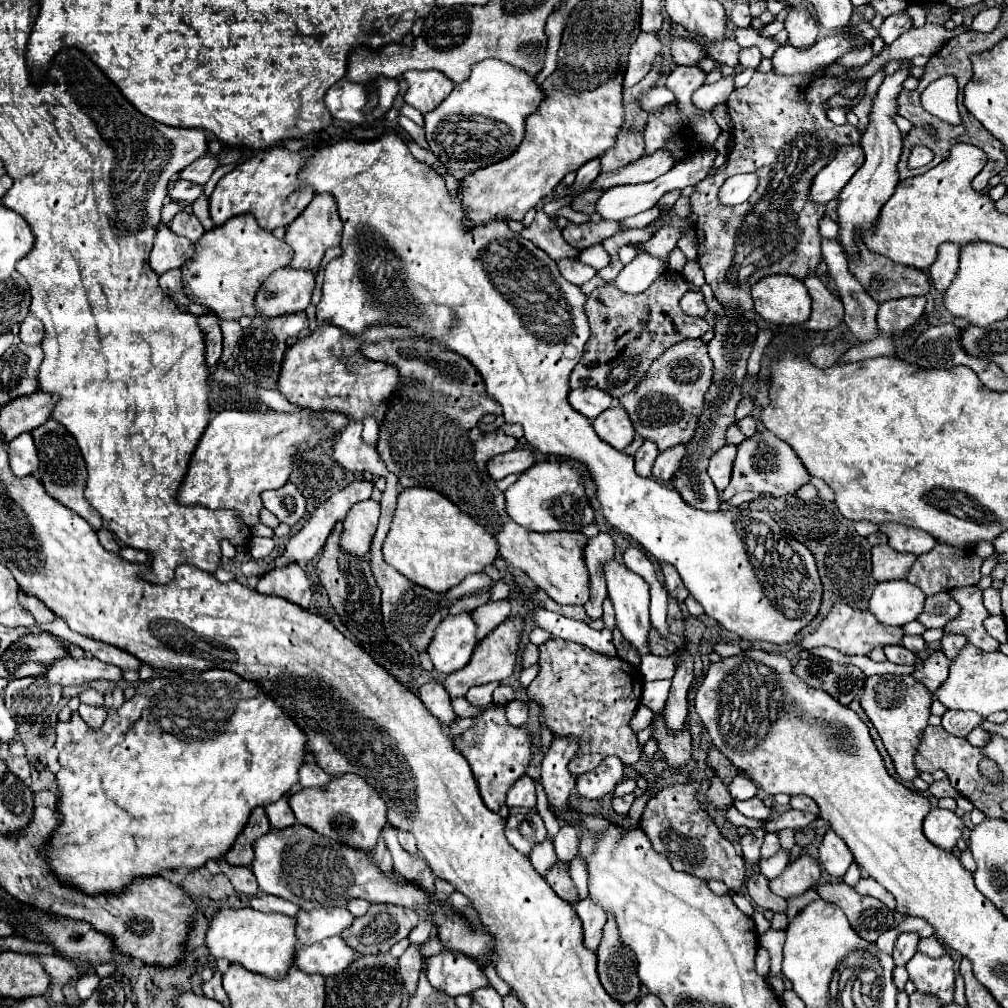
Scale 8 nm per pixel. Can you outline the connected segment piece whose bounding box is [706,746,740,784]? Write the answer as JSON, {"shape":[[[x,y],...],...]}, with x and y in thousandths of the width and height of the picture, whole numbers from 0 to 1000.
{"shape":[[[708,740],[702,744],[700,758],[702,758],[702,762],[708,764],[708,768],[710,768],[718,778],[724,778],[726,772],[728,772],[730,768],[734,768],[734,764],[728,762],[728,760],[724,758],[724,754],[722,754],[712,742],[708,742]]]}

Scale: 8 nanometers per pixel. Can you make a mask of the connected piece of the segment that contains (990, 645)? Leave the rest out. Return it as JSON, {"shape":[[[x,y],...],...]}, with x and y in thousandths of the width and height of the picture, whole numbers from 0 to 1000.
{"shape":[[[958,581],[958,583],[946,583],[942,585],[942,591],[952,599],[952,609],[940,617],[937,623],[938,629],[956,629],[962,639],[970,641],[976,647],[988,647],[990,637],[982,633],[976,625],[976,615],[980,611],[980,605],[974,599],[974,585],[970,581]]]}

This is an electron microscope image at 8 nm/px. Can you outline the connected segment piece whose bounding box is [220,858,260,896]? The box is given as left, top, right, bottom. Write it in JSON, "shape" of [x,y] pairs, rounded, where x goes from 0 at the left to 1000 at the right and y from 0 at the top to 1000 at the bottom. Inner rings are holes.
{"shape":[[[218,851],[218,859],[220,859],[220,865],[222,865],[222,867],[228,871],[228,875],[232,877],[234,885],[244,887],[244,889],[254,889],[254,887],[258,887],[258,881],[256,881],[256,877],[252,875],[252,867],[250,867],[248,861],[244,861],[244,859],[228,859],[228,857],[222,855],[220,851]]]}

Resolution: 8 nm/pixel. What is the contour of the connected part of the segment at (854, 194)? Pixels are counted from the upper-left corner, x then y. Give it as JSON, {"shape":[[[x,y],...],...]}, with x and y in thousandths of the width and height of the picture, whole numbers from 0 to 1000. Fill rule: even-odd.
{"shape":[[[895,62],[895,65],[885,73],[885,75],[879,75],[873,83],[873,87],[869,89],[869,95],[865,97],[865,109],[861,113],[861,127],[857,129],[855,133],[855,139],[853,139],[853,145],[859,153],[859,161],[855,163],[855,167],[843,177],[843,181],[837,185],[837,188],[833,190],[831,194],[831,214],[833,214],[833,240],[835,244],[839,246],[839,250],[845,252],[845,248],[849,248],[849,230],[855,230],[855,228],[861,228],[867,224],[871,212],[873,212],[873,206],[877,204],[877,200],[887,192],[887,187],[891,183],[891,169],[889,169],[889,163],[891,163],[891,157],[895,153],[895,133],[891,129],[891,125],[887,123],[887,115],[891,111],[891,93],[895,89],[895,81],[903,75],[903,67],[905,63],[901,62]]]}

